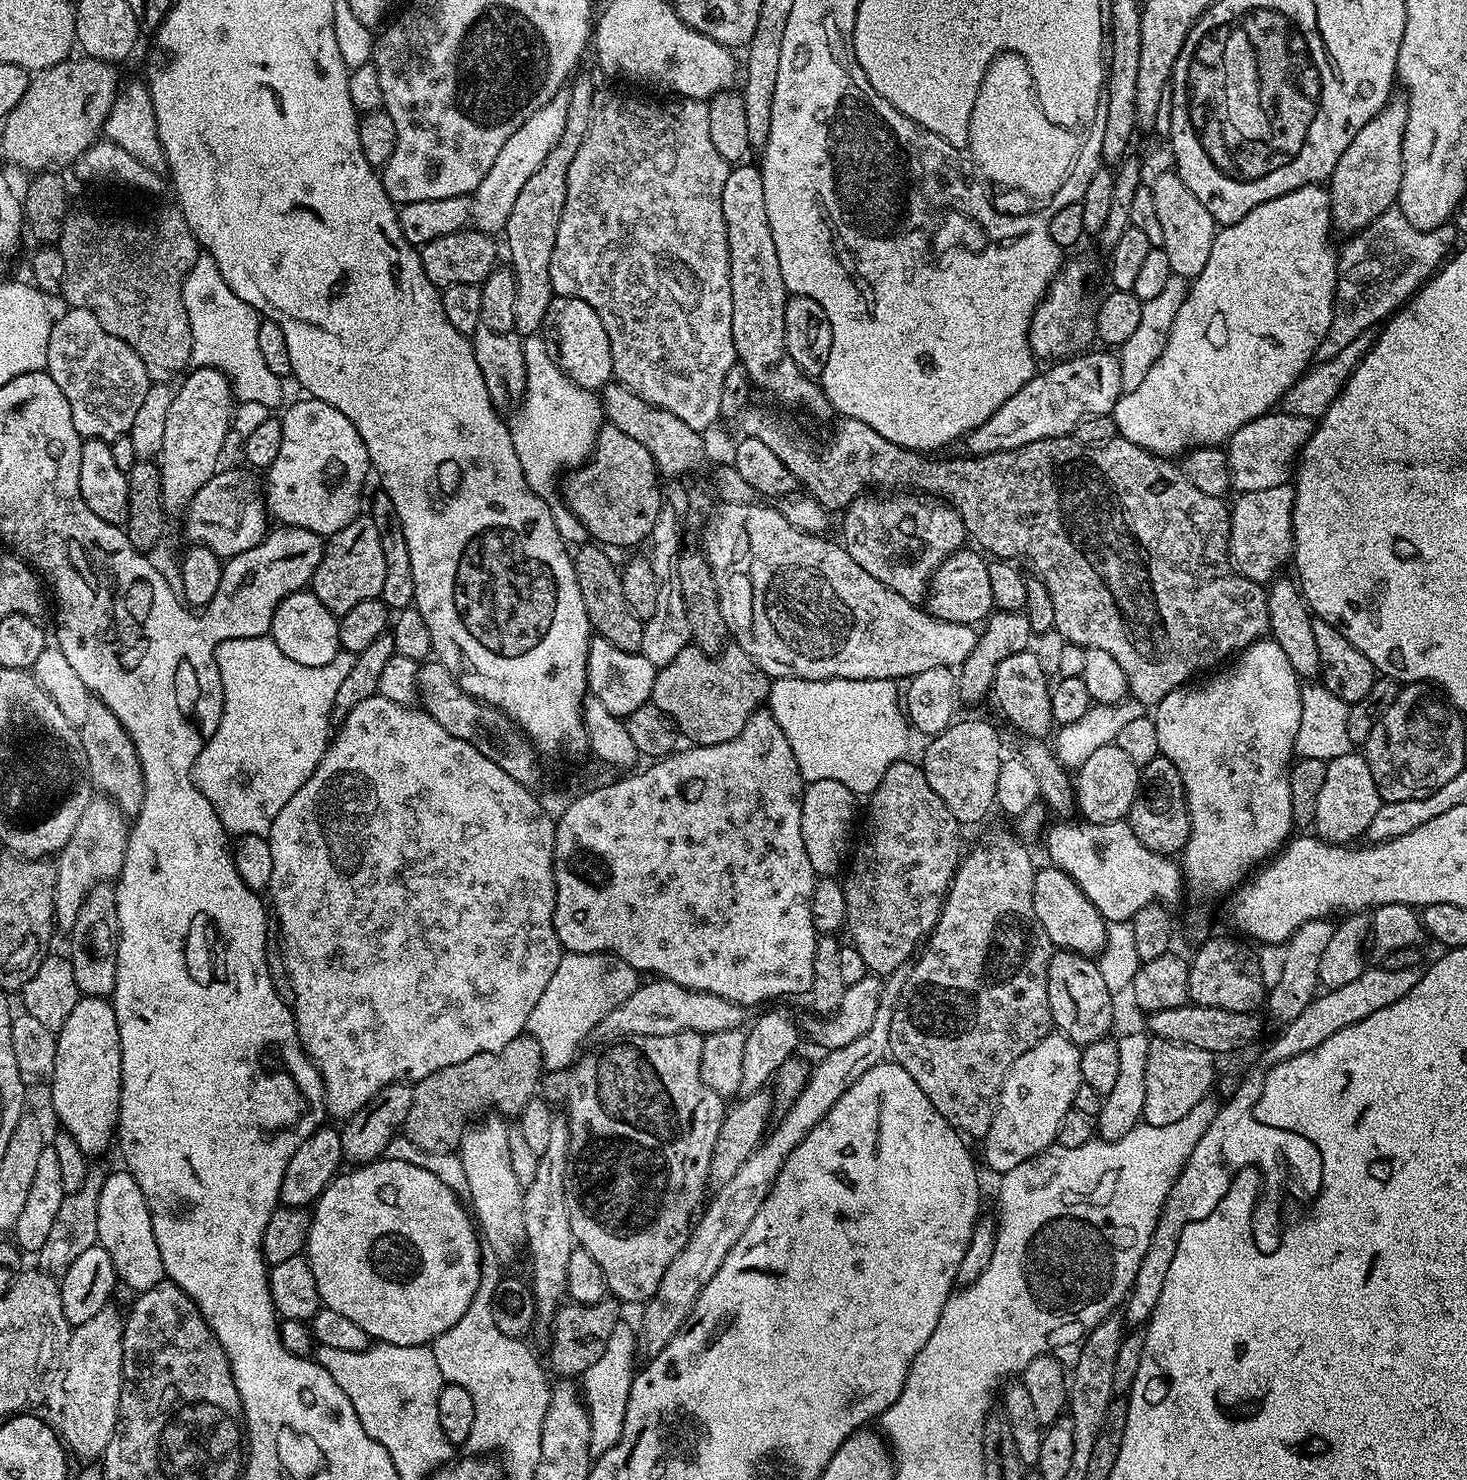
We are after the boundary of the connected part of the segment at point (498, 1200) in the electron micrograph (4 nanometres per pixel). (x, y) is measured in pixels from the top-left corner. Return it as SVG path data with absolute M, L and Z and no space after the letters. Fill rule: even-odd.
M499 1114L481 1115L465 1128L458 1149L460 1172L464 1175L464 1184L472 1199L470 1208L479 1235L487 1251L489 1248L504 1264L510 1263L519 1252L523 1253L528 1243L526 1218L522 1214L524 1188L514 1174L514 1166L510 1166L509 1127L509 1121Z

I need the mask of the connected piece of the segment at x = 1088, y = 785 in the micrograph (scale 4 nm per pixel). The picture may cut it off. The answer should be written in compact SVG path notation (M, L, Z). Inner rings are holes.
M1116 743L1094 750L1094 754L1090 754L1086 762L1082 762L1074 776L1079 815L1089 824L1109 824L1111 820L1127 817L1132 804L1142 791L1140 774L1138 765L1130 762L1130 757L1123 750L1118 750Z

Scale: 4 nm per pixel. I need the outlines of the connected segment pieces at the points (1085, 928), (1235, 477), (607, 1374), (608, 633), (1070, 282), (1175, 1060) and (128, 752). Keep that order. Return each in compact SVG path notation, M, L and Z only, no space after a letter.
M1041 867L1034 878L1034 914L1042 922L1042 930L1057 949L1077 952L1083 956L1099 957L1104 950L1108 924L1104 915L1082 894L1080 887L1061 868Z
M1273 410L1266 416L1259 416L1254 422L1246 422L1226 442L1228 478L1237 493L1270 490L1270 486L1289 483L1294 472L1294 461L1306 446L1314 431L1314 420L1310 416L1295 416L1283 410Z
M621 1322L616 1325L616 1332L610 1334L610 1342L606 1342L602 1358L598 1358L598 1362L594 1362L594 1366L590 1366L583 1374L582 1399L584 1407L588 1409L590 1450L593 1457L602 1455L606 1450L610 1450L610 1446L620 1441L626 1402L630 1398L630 1386L634 1375L632 1356L634 1357L634 1328L627 1322Z
M585 542L575 549L572 557L574 574L578 578L578 590L582 590L582 602L586 602L586 614L592 624L593 633L606 642L618 646L618 650L639 652L642 646L644 621L626 606L626 594L622 594L620 568L604 552L605 549L596 542Z
M1072 260L1069 264L1067 261L1052 279L1044 299L1034 310L1028 331L1028 344L1037 361L1059 362L1093 347L1097 334L1094 300L1088 297L1088 279L1091 276L1090 261Z
M1153 1039L1148 1045L1146 1054L1146 1102L1144 1103L1143 1123L1150 1126L1170 1126L1170 1122L1178 1122L1178 1118L1186 1118L1198 1102L1209 1095L1212 1079L1216 1076L1217 1057L1206 1050L1198 1050L1198 1046L1179 1044L1173 1040Z
M95 698L90 702L90 710L86 710L86 722L82 722L78 731L88 763L88 778L95 791L118 805L125 817L135 817L144 801L144 775L130 734L116 715Z

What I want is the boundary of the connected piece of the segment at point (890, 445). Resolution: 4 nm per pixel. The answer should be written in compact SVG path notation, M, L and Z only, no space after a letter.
M749 406L739 413L741 433L750 438L758 438L774 454L778 454L782 466L794 474L797 485L805 493L812 496L824 509L843 510L850 502L854 502L857 496L865 495L869 490L876 490L881 484L884 488L908 488L904 490L915 490L920 494L931 494L952 505L956 513L960 516L960 521L964 523L964 531L969 537L972 536L981 544L979 547L985 553L993 552L991 555L996 558L1008 558L1012 551L1021 552L1026 559L1032 563L1032 568L1037 577L1043 580L1046 590L1050 590L1050 602L1054 602L1054 622L1055 631L1064 635L1063 639L1069 644L1080 644L1084 648L1097 648L1106 650L1106 654L1111 654L1117 660L1118 666L1122 666L1122 674L1126 674L1128 691L1131 699L1142 702L1145 706L1155 706L1160 703L1170 690L1185 687L1188 680L1195 672L1200 672L1203 668L1215 669L1219 660L1227 661L1235 657L1244 649L1251 646L1255 640L1265 639L1269 635L1268 631L1268 594L1265 585L1254 582L1250 578L1241 576L1236 571L1228 554L1228 535L1230 534L1230 508L1219 496L1202 494L1198 486L1184 475L1179 467L1176 468L1171 459L1163 456L1156 456L1152 452L1147 452L1142 446L1130 442L1125 436L1117 434L1104 444L1083 444L1078 442L1071 435L1059 436L1058 438L1042 438L1038 442L1030 442L1026 446L1016 448L1013 452L995 452L989 456L965 455L964 460L927 460L927 455L919 451L903 448L878 434L866 422L858 422L849 416L837 419L837 424L833 426L829 436L811 436L808 432L803 432L800 428L795 428L784 416L779 416L776 412L771 412L768 408L755 408Z

